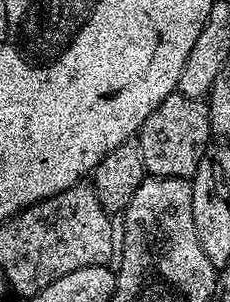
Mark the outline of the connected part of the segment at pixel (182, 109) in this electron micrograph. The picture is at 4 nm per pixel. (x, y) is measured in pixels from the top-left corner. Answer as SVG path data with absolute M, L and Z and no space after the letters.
M175 90L144 122L144 126L136 134L142 164L151 176L193 177L198 168L200 158L212 143L210 130L210 106L206 100L197 100L181 96Z

